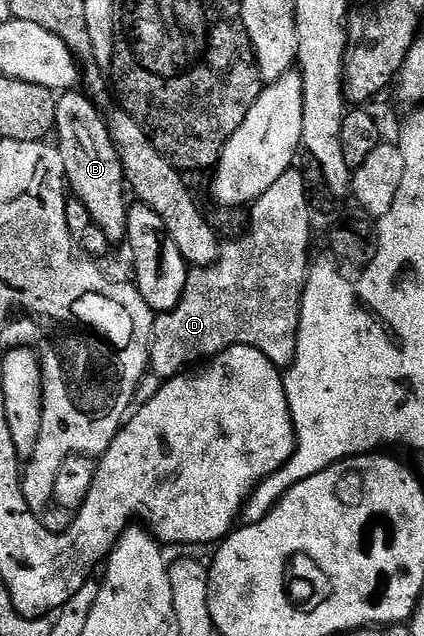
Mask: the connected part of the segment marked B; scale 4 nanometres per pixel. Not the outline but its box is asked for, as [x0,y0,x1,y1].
[55,92,128,243]

